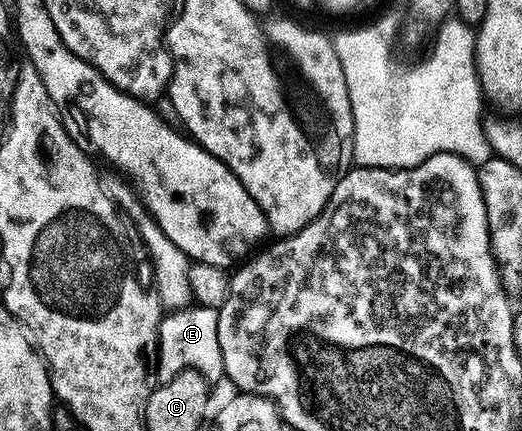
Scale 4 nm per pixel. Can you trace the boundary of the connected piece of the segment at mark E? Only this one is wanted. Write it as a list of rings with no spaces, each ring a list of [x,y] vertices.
[[[190,306],[168,313],[159,326],[159,354],[156,362],[156,381],[168,382],[184,369],[201,371],[208,383],[222,381],[225,376],[220,341],[217,340],[219,311]]]

